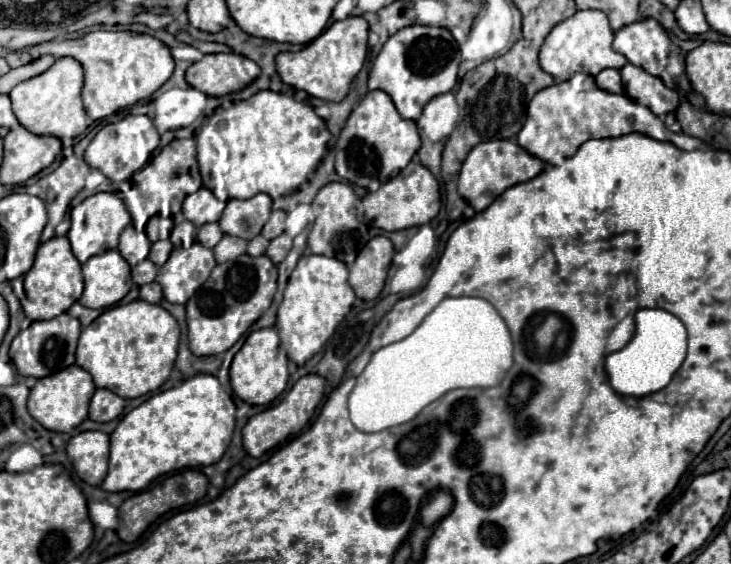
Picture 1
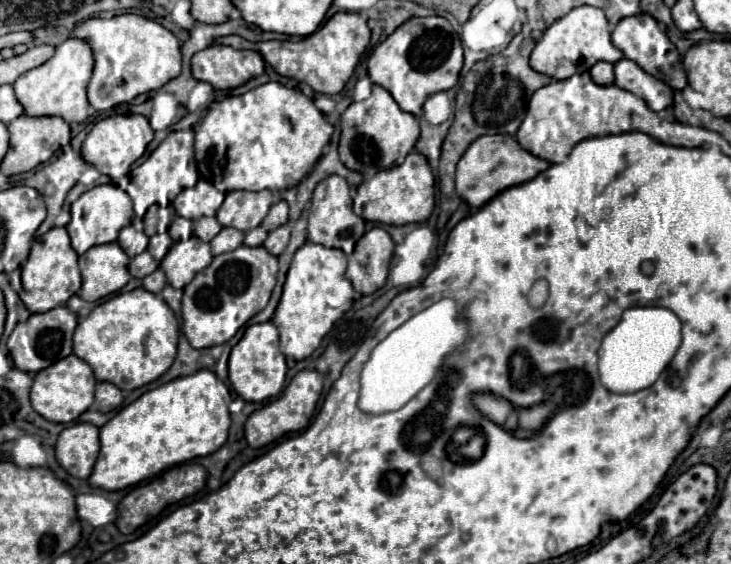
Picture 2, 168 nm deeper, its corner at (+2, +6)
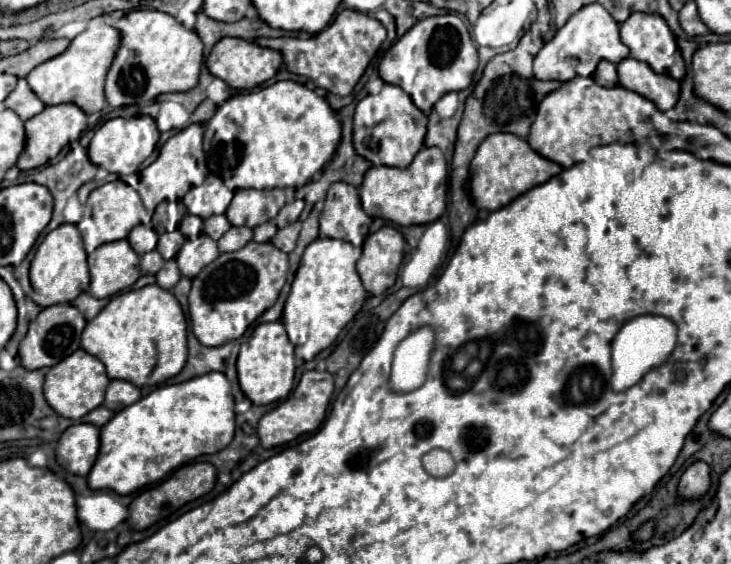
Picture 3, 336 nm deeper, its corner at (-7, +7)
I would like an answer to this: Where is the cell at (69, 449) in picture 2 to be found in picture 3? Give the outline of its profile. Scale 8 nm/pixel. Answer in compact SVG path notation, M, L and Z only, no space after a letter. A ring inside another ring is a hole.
M90 423L70 425L56 443L56 461L62 469L86 477L96 461L100 429Z

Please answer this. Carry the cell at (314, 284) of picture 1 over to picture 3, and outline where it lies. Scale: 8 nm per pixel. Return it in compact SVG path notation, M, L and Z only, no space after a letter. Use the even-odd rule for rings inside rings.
M318 237L304 251L282 315L286 333L296 349L296 357L312 361L322 349L336 341L344 325L362 309L366 291L356 273L358 257L360 251L352 243L326 237Z

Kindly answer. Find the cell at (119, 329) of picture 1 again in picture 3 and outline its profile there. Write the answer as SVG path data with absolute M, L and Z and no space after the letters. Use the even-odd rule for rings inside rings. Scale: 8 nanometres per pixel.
M146 285L112 297L110 303L86 323L82 347L106 365L110 379L124 379L136 387L158 385L178 375L186 363L186 327L178 299L158 285Z

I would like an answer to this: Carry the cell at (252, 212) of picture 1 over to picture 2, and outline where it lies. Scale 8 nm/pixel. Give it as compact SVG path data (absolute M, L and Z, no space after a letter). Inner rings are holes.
M269 190L227 192L223 206L217 210L217 220L223 226L231 226L241 232L249 232L261 224L271 204L273 204L273 196Z

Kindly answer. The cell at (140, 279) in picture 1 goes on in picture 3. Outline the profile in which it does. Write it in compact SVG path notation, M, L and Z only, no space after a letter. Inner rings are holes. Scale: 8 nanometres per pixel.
M150 251L140 259L140 269L144 275L156 275L162 267L164 267L164 259L160 257L158 251Z

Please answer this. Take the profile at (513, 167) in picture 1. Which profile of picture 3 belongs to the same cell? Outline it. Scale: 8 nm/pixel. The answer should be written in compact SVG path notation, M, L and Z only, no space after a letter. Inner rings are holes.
M494 133L488 135L476 151L472 159L472 201L478 209L496 211L520 197L522 193L530 191L536 185L546 183L554 175L562 171L560 165L540 157L526 139L512 135L512 133Z

